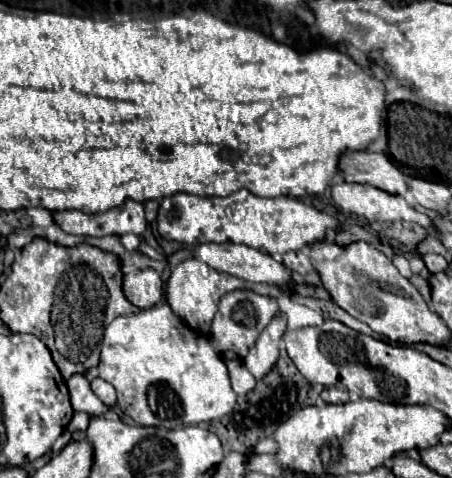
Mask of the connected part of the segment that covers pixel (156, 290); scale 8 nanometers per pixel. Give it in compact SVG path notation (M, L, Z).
M145 268L125 276L123 292L137 308L151 308L163 300L163 282L153 268Z

